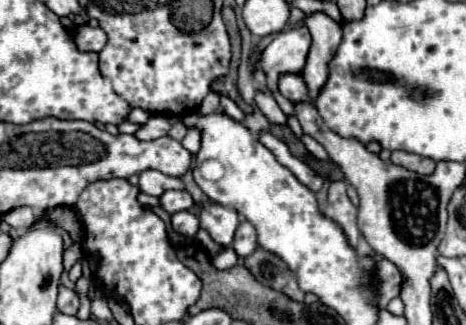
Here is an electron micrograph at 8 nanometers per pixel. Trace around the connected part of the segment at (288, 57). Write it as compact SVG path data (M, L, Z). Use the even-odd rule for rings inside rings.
M307 27L287 29L275 35L275 39L261 51L259 67L265 73L267 89L279 103L285 115L293 115L293 103L279 93L279 77L283 73L301 73L311 47L311 35Z

